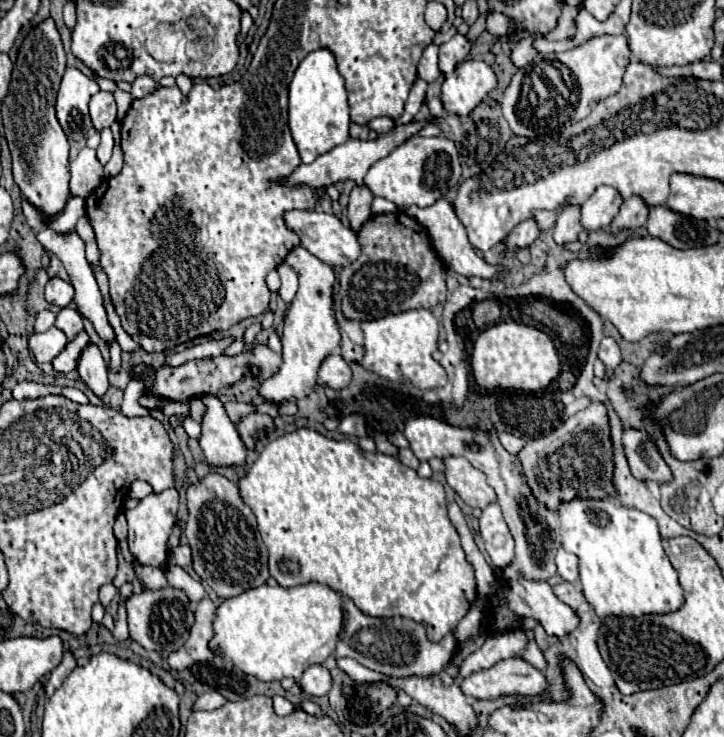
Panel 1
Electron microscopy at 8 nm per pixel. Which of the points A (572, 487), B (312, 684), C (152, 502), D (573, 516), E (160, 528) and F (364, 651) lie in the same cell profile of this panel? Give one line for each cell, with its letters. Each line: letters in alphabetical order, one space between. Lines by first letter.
A
B
C E
D
F

